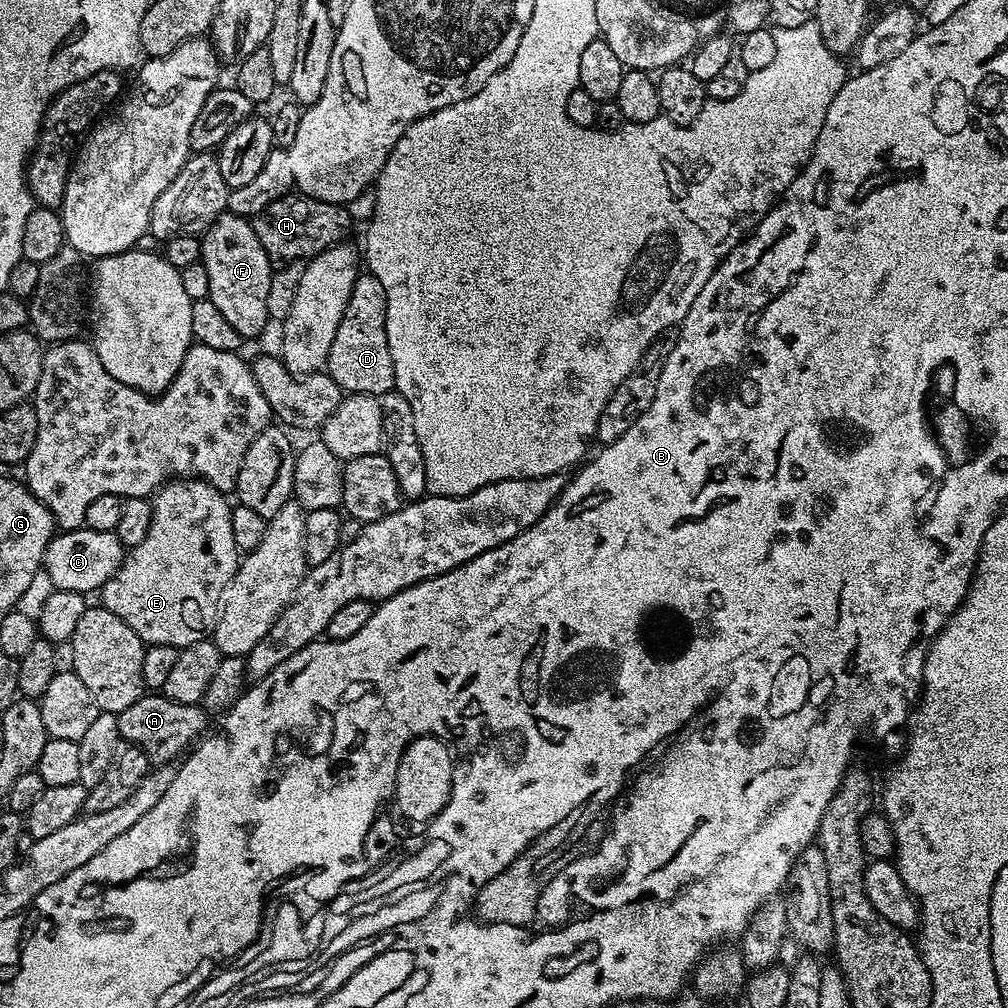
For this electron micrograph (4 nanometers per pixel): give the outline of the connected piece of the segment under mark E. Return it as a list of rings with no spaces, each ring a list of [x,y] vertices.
[[[195,478],[169,479],[163,486],[157,488],[151,497],[152,521],[146,538],[142,538],[142,542],[138,542],[138,546],[134,546],[125,555],[123,562],[120,563],[119,570],[105,582],[104,587],[99,589],[98,592],[98,597],[100,596],[99,603],[103,608],[110,610],[110,614],[118,614],[118,618],[122,618],[122,622],[126,622],[126,626],[130,626],[130,630],[134,630],[134,634],[138,634],[138,638],[143,640],[145,645],[161,644],[162,646],[174,646],[181,649],[189,648],[194,642],[211,637],[218,618],[222,590],[226,588],[230,578],[234,578],[236,567],[240,565],[242,559],[242,553],[234,542],[234,529],[230,527],[233,505],[228,504],[228,500],[229,497],[225,493],[219,492],[218,489],[210,486],[206,481]]]

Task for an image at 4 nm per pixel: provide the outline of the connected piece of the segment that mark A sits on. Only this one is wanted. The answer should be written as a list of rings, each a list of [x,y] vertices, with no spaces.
[[[145,694],[138,702],[126,706],[126,710],[117,712],[116,721],[121,741],[136,744],[153,765],[159,766],[171,764],[177,759],[176,755],[187,753],[193,741],[205,735],[204,727],[210,723],[210,717],[200,704],[174,702],[163,694]]]

